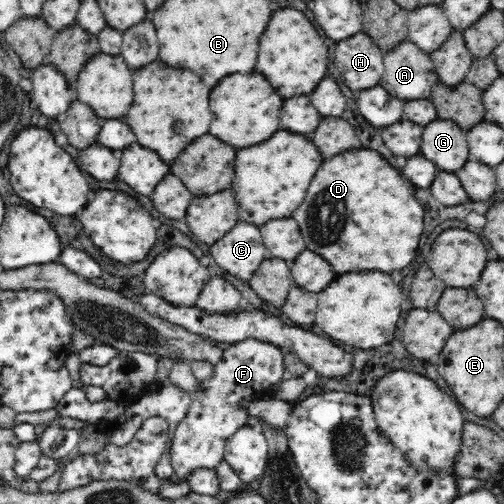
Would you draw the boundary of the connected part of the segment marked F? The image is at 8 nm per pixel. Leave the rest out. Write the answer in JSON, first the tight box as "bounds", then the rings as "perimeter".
{"bounds":[168,338,286,480],"perimeter":[[[249,338],[225,347],[222,358],[213,365],[210,376],[198,382],[196,390],[192,392],[192,400],[184,418],[180,420],[174,435],[170,436],[168,453],[171,456],[174,472],[180,480],[186,478],[196,468],[216,468],[223,460],[227,440],[236,434],[240,427],[247,425],[250,416],[247,411],[249,404],[258,399],[274,398],[275,386],[286,377],[283,350],[270,343]]]}

